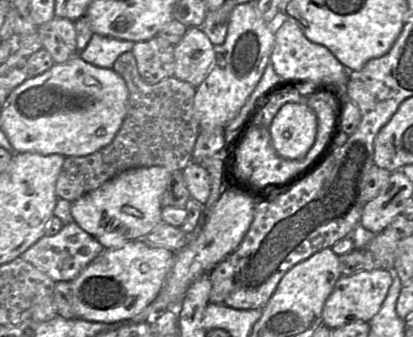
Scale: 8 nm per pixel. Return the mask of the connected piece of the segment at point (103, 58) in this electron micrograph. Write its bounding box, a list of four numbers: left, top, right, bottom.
[79,33,135,69]

